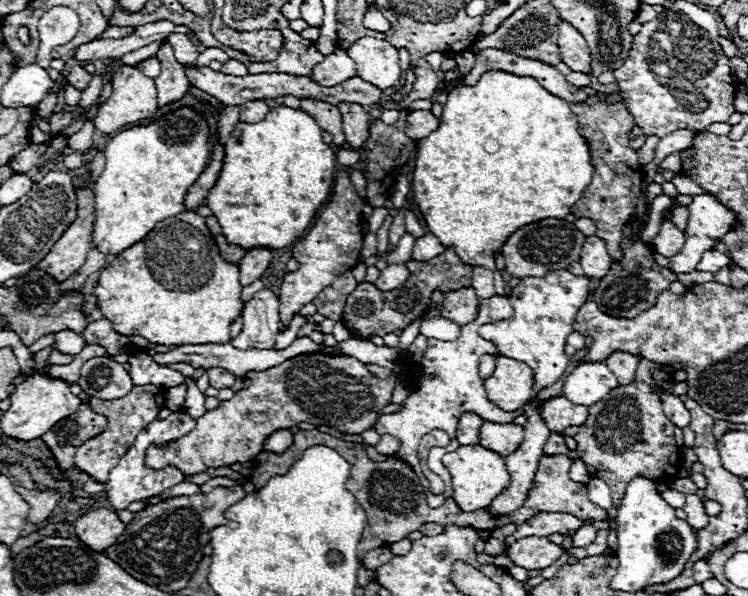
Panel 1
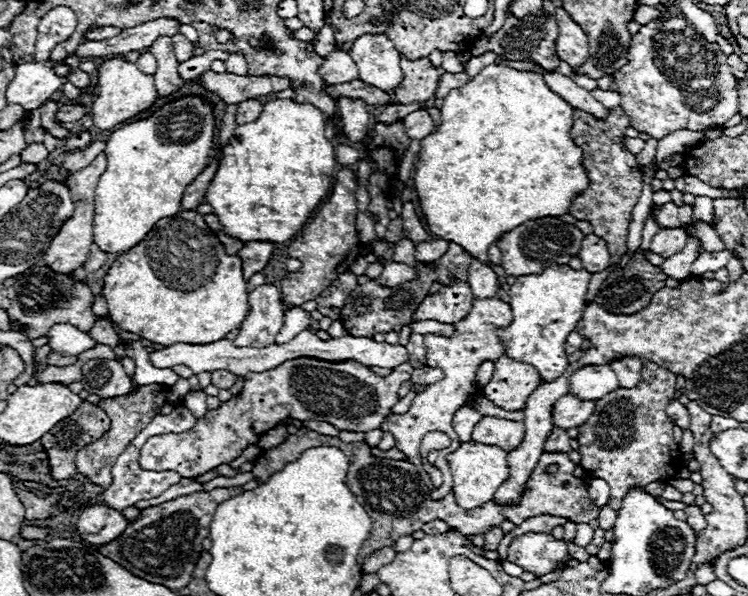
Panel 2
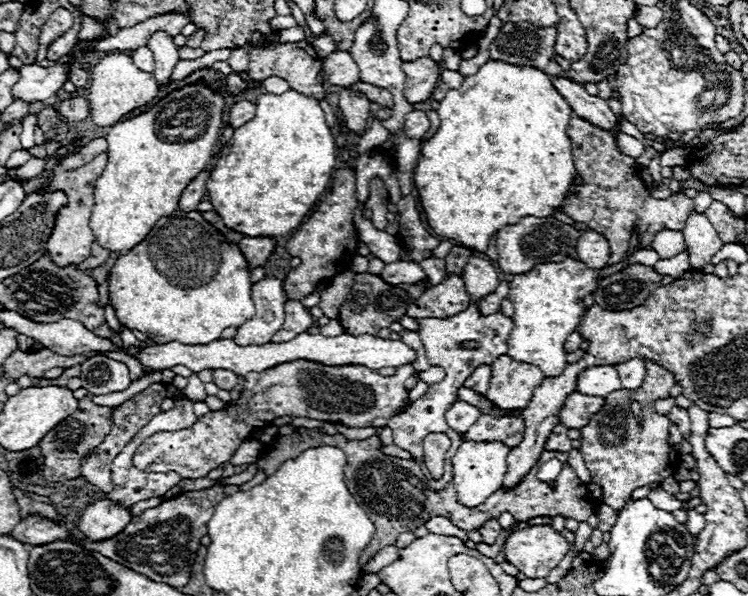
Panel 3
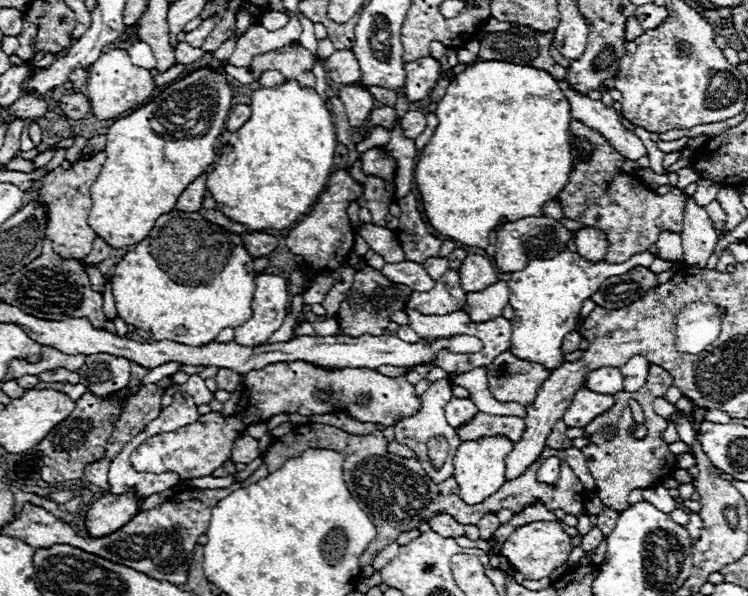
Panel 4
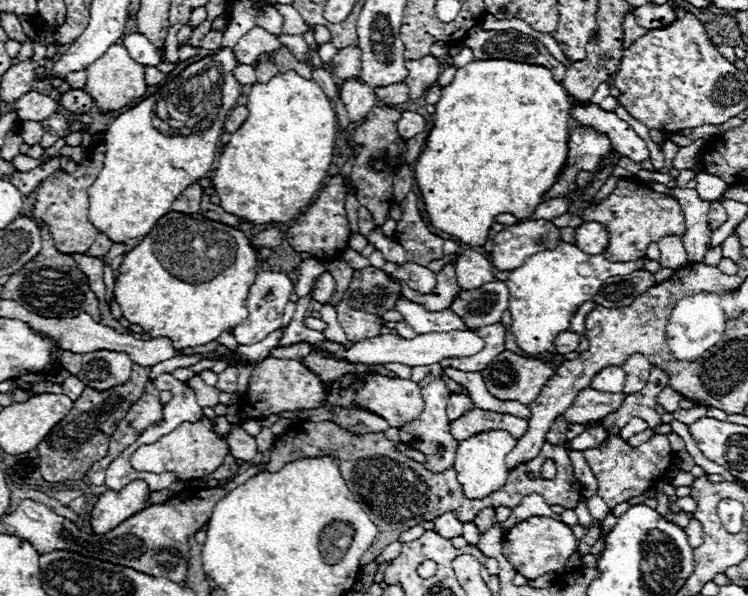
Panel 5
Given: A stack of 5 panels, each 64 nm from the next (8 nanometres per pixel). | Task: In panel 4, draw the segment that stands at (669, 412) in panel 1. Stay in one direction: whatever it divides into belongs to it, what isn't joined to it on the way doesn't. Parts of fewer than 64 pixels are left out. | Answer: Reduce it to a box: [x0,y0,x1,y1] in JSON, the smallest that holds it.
[674,416,696,452]

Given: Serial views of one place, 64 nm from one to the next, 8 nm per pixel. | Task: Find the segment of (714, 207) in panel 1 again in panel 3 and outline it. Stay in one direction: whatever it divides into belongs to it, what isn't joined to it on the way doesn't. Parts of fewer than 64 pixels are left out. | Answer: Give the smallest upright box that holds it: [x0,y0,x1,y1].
[654,192,712,278]

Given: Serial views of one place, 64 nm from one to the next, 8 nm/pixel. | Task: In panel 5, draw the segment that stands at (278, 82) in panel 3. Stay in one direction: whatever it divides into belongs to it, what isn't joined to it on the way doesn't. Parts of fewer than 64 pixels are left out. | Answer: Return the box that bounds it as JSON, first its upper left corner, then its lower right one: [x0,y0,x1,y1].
[256,54,278,84]

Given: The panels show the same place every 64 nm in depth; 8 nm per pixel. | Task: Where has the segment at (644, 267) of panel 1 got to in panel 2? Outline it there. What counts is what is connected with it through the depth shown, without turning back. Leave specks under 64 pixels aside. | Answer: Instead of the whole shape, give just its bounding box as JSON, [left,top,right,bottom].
[594,250,668,314]

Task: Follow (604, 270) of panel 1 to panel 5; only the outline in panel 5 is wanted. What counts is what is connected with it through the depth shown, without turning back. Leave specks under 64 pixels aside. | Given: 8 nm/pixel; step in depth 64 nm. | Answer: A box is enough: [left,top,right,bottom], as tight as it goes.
[576,222,608,256]

